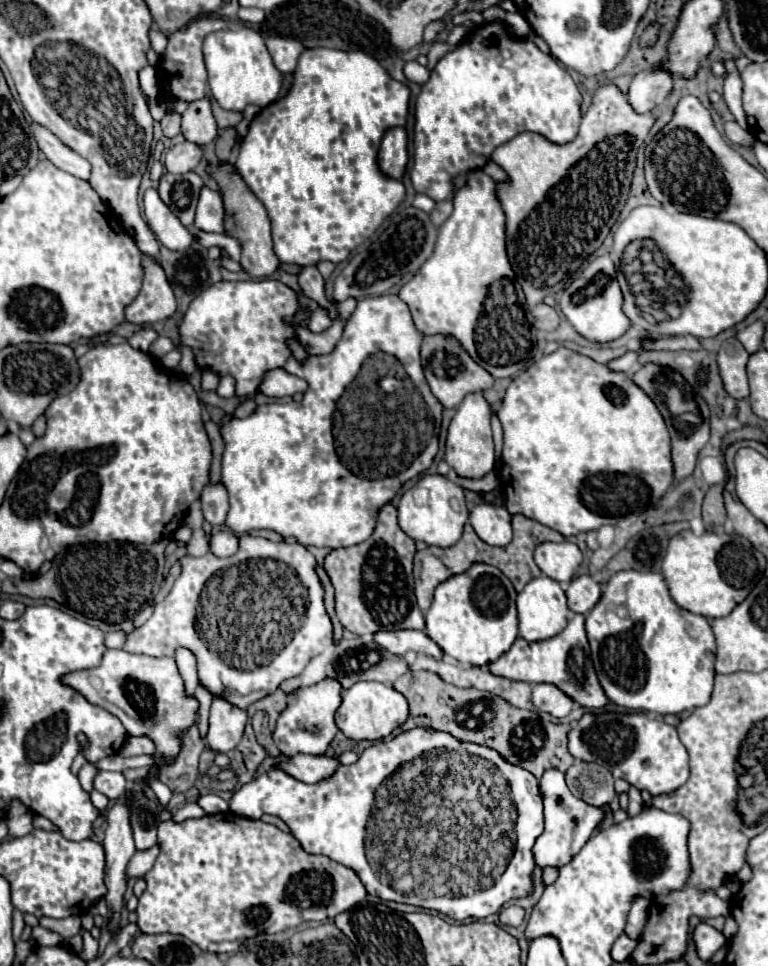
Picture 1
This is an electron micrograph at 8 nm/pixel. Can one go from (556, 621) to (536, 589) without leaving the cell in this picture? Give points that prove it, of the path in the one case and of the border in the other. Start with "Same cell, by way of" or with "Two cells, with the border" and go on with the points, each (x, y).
Same cell, by way of (550, 613)

